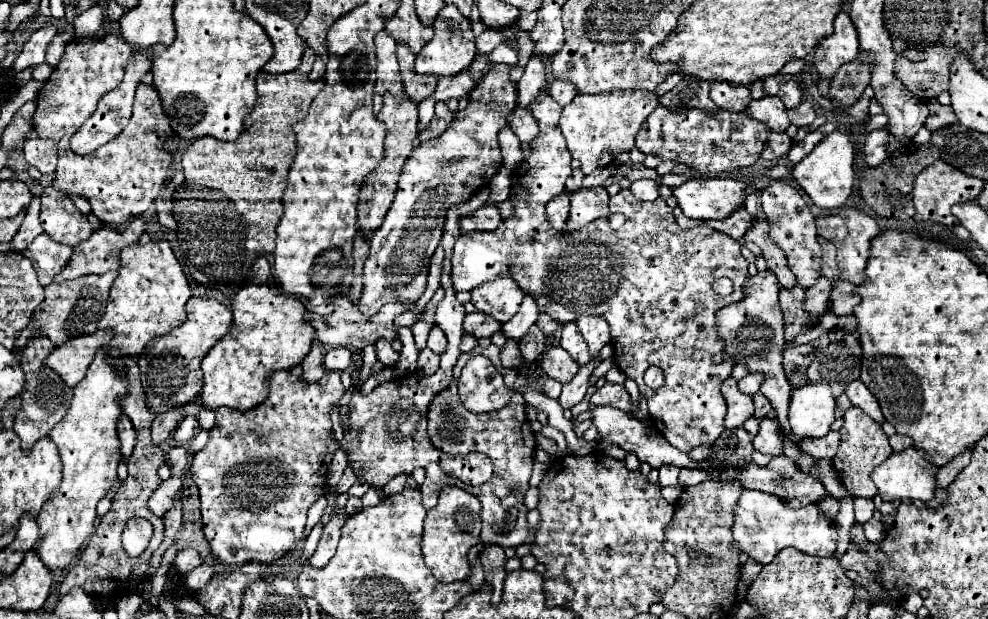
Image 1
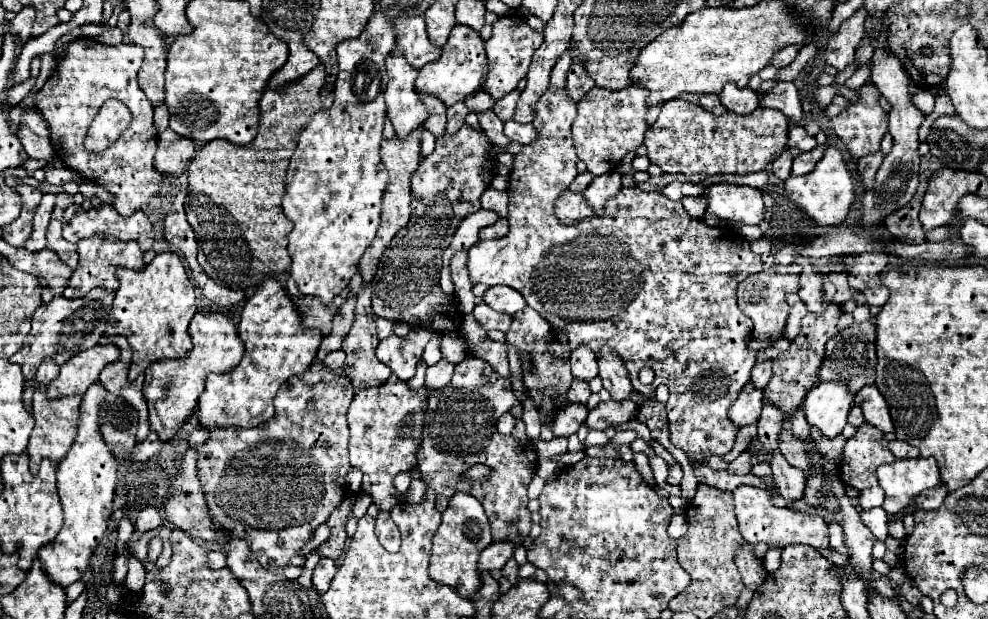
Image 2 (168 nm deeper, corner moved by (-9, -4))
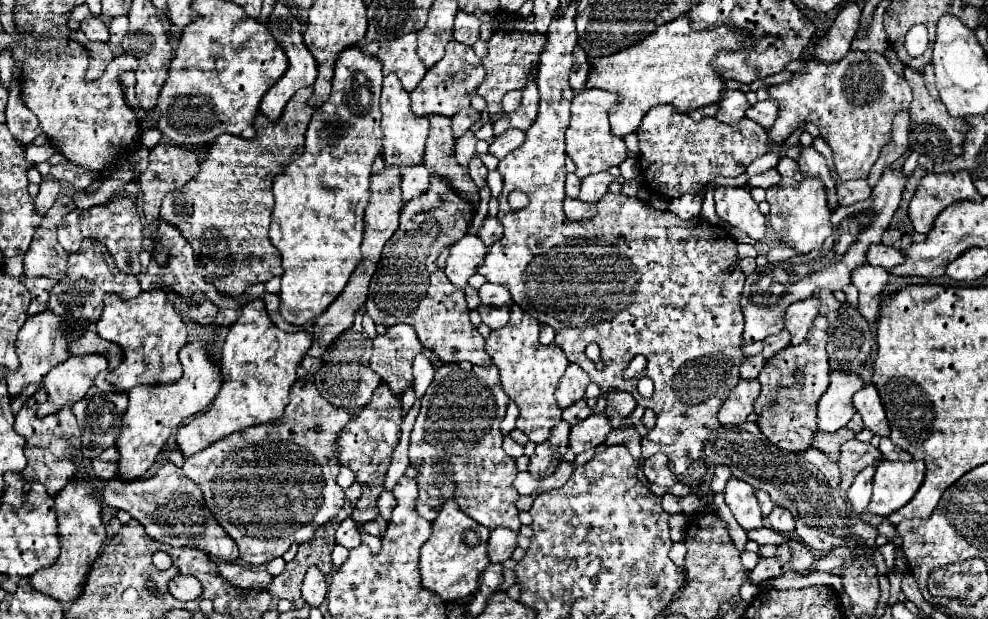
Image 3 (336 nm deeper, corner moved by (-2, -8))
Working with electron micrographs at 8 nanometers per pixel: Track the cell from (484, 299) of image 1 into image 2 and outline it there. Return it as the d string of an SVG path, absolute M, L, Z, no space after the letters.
M492 286L484 294L484 302L494 308L496 312L506 312L506 314L516 314L526 308L524 296L510 288L510 286Z

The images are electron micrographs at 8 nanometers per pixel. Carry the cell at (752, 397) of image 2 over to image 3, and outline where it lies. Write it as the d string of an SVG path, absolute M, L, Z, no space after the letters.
M739 380L739 384L731 390L729 398L719 408L719 422L721 424L739 424L747 420L753 412L753 402L759 396L759 382L757 380Z

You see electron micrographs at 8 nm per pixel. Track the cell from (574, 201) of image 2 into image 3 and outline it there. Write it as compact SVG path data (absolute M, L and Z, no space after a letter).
M565 198L565 214L569 220L583 220L583 218L593 218L597 214L597 206L595 204L587 204L575 198Z

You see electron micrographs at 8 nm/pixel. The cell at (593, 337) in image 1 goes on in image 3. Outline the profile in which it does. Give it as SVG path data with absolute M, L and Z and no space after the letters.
M611 392L611 396L607 396L607 408L605 408L605 416L609 418L609 424L613 428L621 428L625 424L625 418L629 418L629 414L635 410L635 398L631 394L625 392Z

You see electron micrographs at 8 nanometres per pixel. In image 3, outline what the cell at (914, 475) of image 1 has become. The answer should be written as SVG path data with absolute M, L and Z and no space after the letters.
M887 462L877 466L873 478L873 496L869 510L877 516L889 516L891 512L903 508L919 490L925 478L925 462Z

